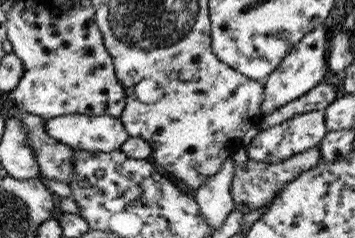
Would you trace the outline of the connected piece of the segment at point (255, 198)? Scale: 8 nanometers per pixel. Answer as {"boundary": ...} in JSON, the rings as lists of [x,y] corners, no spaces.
{"boundary":[[[319,144],[313,149],[296,154],[293,157],[289,157],[287,161],[278,162],[277,164],[264,164],[251,158],[248,158],[247,162],[242,162],[242,164],[234,162],[236,173],[231,186],[234,208],[238,208],[242,213],[247,214],[261,207],[270,207],[276,197],[279,196],[280,190],[285,188],[285,185],[288,185],[289,182],[295,180],[306,170],[312,169],[320,161],[321,149]]]}

